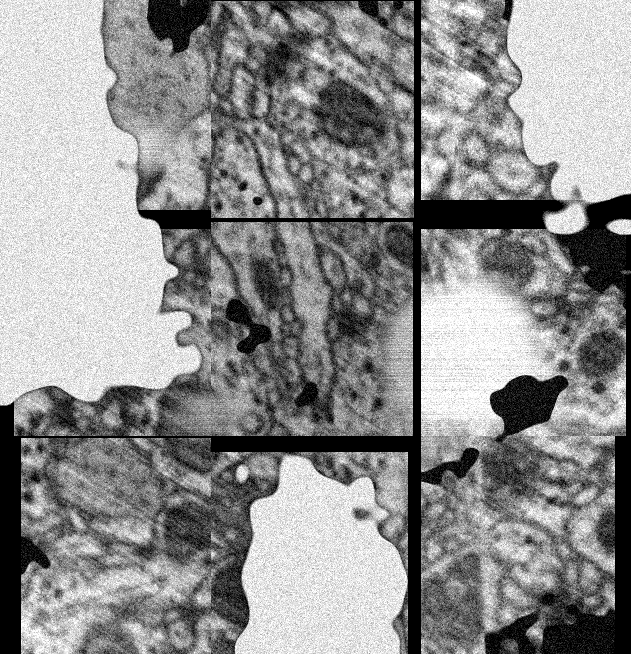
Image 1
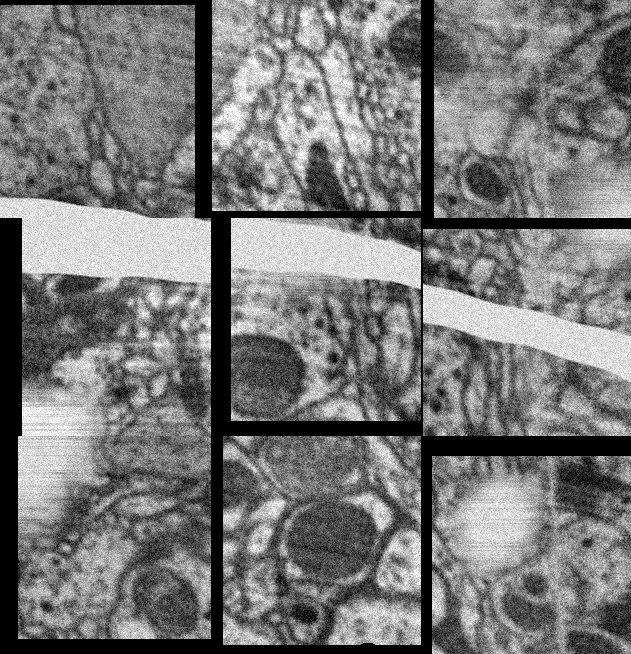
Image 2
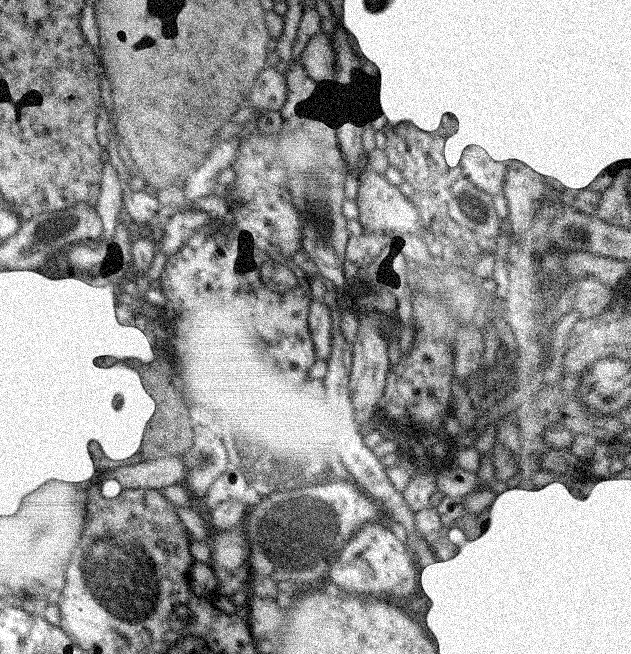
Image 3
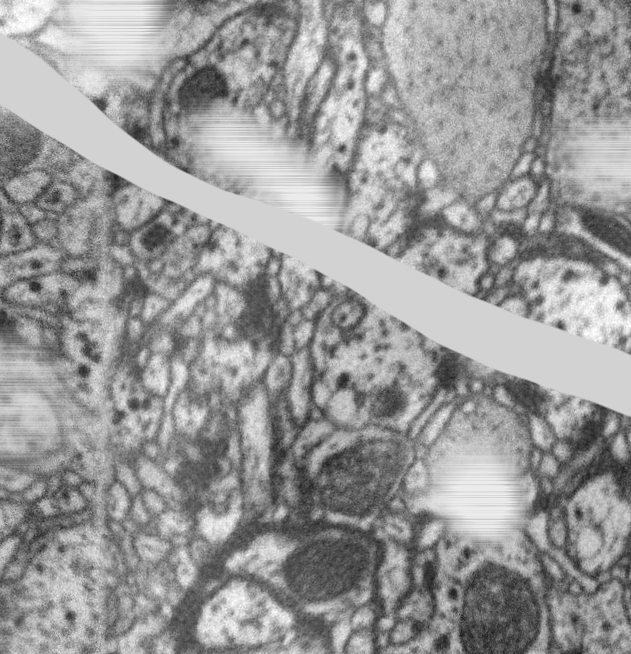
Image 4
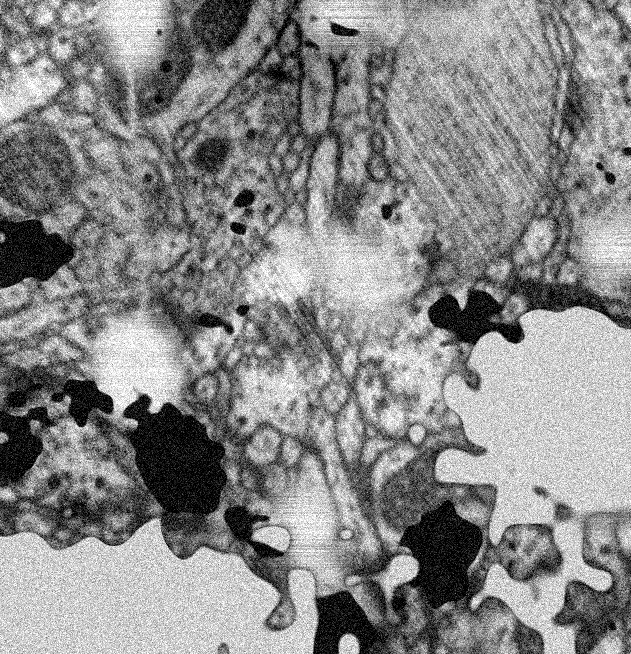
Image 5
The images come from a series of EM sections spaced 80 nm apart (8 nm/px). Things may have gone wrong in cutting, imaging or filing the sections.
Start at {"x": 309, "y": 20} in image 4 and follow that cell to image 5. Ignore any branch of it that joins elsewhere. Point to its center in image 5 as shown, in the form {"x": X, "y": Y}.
{"x": 316, "y": 90}

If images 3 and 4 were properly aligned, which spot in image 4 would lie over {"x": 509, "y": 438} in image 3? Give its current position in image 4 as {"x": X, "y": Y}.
{"x": 116, "y": 476}

